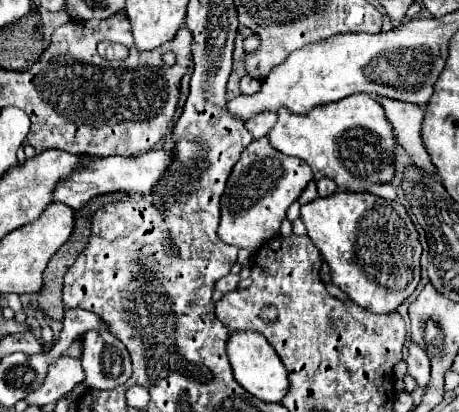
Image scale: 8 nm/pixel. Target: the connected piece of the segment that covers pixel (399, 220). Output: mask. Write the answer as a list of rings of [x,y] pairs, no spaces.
[[[336,192],[302,206],[308,236],[330,268],[332,284],[354,304],[374,314],[394,312],[420,282],[418,232],[396,200],[384,200],[366,192]]]

